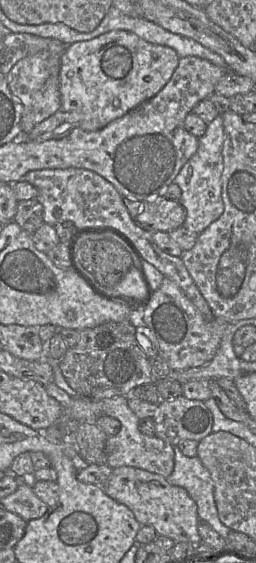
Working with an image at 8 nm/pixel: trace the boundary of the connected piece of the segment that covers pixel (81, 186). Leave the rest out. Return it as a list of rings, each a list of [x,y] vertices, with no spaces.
[[[82,168],[33,170],[22,178],[36,187],[36,199],[43,206],[43,220],[54,226],[59,222],[72,222],[79,233],[111,229],[124,236],[142,260],[156,267],[164,277],[172,280],[194,304],[207,320],[214,318],[213,313],[189,274],[181,257],[172,256],[161,250],[153,240],[152,233],[145,230],[131,217],[123,197],[104,177]]]

